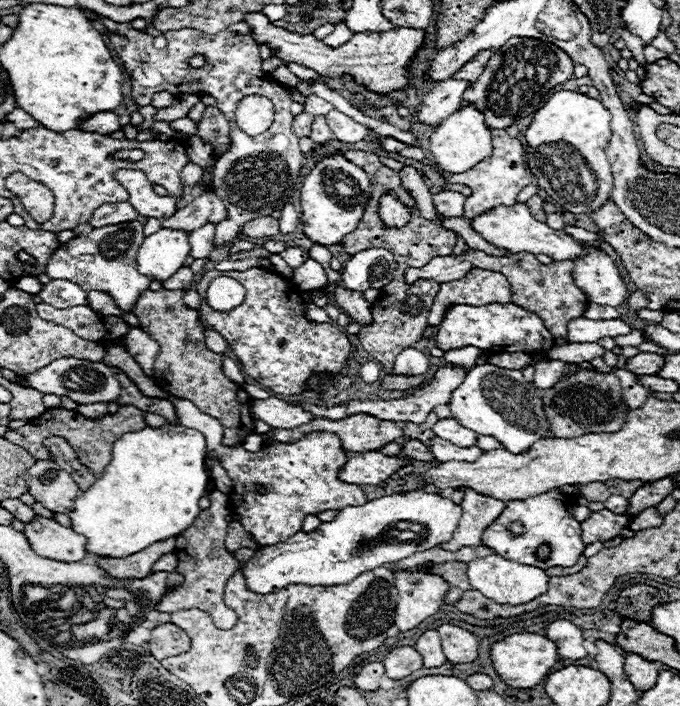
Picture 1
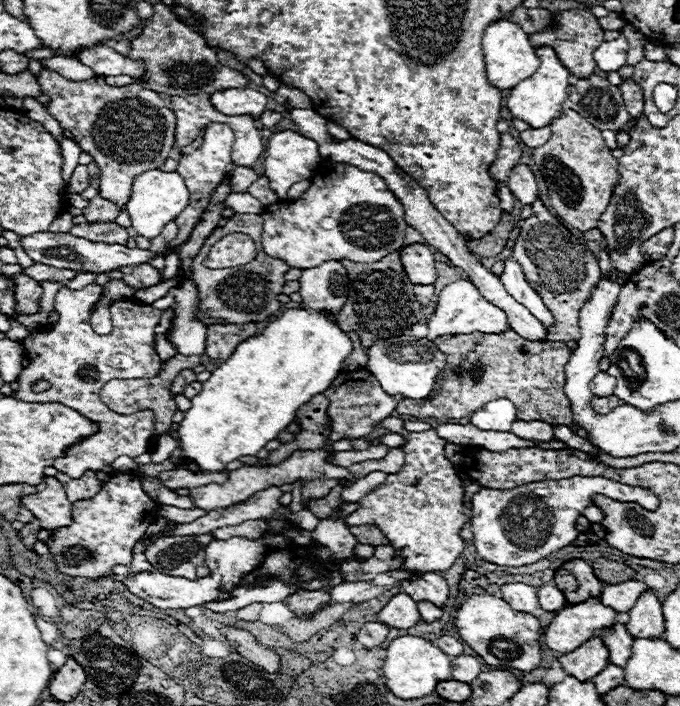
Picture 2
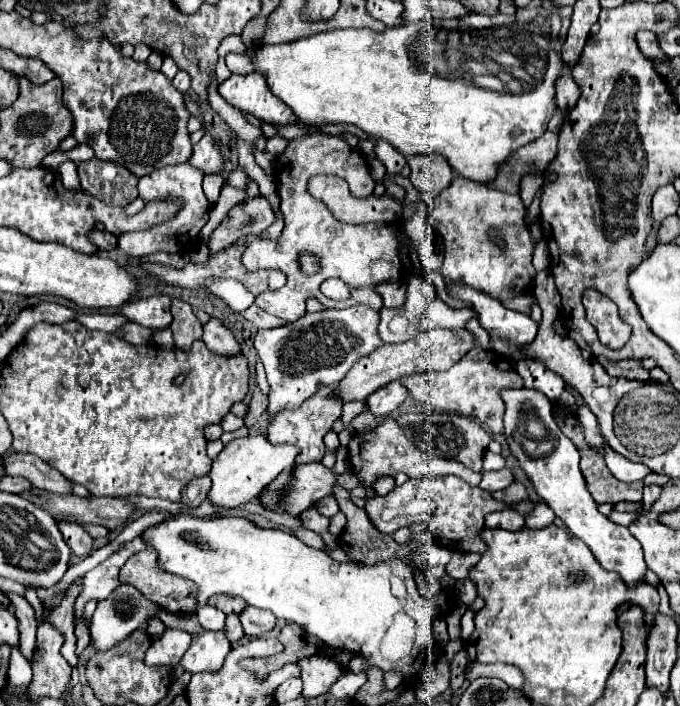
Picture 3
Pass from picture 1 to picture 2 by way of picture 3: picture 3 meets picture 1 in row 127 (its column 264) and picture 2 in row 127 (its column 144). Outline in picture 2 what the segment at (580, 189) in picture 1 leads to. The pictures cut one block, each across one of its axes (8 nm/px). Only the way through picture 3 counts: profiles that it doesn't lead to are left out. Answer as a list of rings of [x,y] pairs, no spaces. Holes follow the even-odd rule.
[[[542,46],[536,48],[536,56],[540,58],[540,68],[536,74],[532,74],[530,78],[526,78],[524,82],[520,82],[516,88],[510,90],[510,96],[506,100],[506,106],[510,108],[512,116],[524,120],[530,128],[542,128],[548,126],[554,118],[560,116],[560,112],[564,110],[564,102],[568,100],[568,68],[562,66],[562,62],[558,60],[556,52],[550,46]]]

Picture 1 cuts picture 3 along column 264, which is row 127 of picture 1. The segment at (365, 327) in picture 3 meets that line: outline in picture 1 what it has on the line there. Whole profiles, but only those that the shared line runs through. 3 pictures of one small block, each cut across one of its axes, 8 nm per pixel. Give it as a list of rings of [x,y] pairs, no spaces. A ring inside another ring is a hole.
[[[332,108],[328,114],[326,114],[326,120],[328,120],[328,126],[332,128],[332,134],[336,140],[340,142],[360,142],[364,140],[366,136],[372,134],[372,130],[368,126],[362,126],[358,122],[354,122],[350,116],[338,112],[336,108]]]

